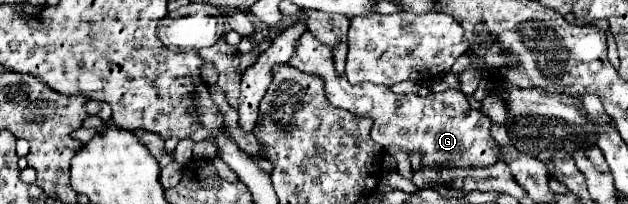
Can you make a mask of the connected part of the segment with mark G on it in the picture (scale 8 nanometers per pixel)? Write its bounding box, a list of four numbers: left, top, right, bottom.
[288,31,498,167]

